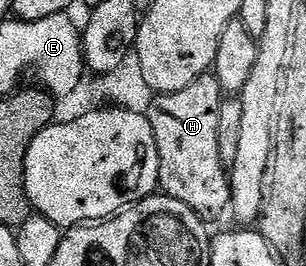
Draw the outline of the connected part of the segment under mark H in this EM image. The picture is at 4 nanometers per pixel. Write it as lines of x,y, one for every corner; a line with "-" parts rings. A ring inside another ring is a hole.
215,73
203,74
194,84
182,88
182,92
156,94
146,107
150,128
154,128
154,140
160,157
159,189
174,200
182,200
206,224
213,224
223,214
229,213
229,173
218,152
218,112
222,91

